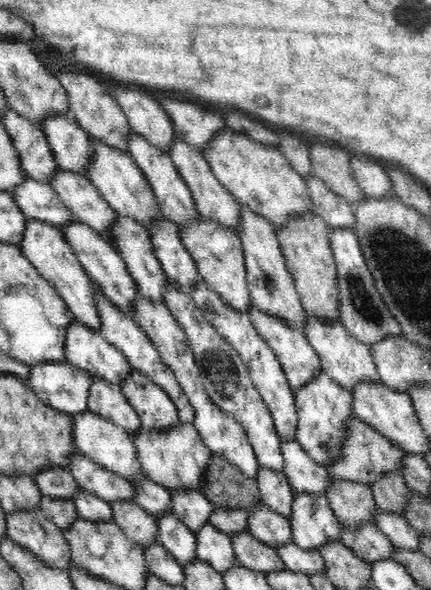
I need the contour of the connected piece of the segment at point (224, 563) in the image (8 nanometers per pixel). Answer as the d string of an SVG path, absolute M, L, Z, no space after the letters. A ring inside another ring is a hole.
M212 524L202 525L200 531L194 532L194 535L196 536L196 555L212 569L222 573L239 563L233 551L231 537Z

